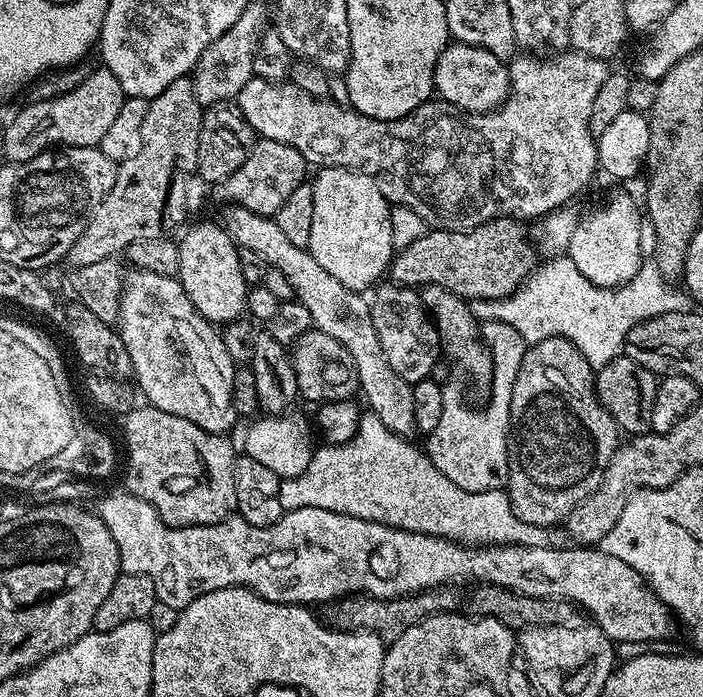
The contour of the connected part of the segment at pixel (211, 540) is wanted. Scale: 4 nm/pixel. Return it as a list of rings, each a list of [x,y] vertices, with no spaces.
[[[119,491],[110,493],[101,502],[100,508],[98,507],[98,515],[102,518],[106,530],[110,530],[114,542],[118,542],[121,569],[127,574],[138,574],[139,576],[150,578],[154,582],[157,601],[163,607],[165,604],[166,607],[173,608],[173,610],[185,608],[187,604],[194,602],[194,598],[202,598],[202,594],[210,594],[214,590],[222,590],[223,588],[249,588],[257,596],[266,598],[270,602],[313,606],[312,604],[324,604],[327,600],[336,602],[341,598],[347,598],[353,594],[374,596],[377,600],[394,600],[397,596],[410,596],[417,592],[427,592],[429,588],[448,586],[456,582],[452,580],[476,580],[472,582],[500,584],[512,592],[521,592],[527,596],[541,596],[544,600],[558,600],[561,602],[573,600],[574,603],[581,604],[593,616],[589,617],[594,621],[596,627],[604,631],[616,644],[621,644],[622,642],[638,642],[639,644],[651,645],[653,643],[652,640],[666,639],[672,632],[672,624],[674,625],[673,613],[658,598],[658,594],[652,589],[652,585],[645,580],[644,576],[638,574],[638,570],[626,566],[626,562],[622,562],[622,558],[614,558],[610,554],[600,551],[599,547],[596,546],[569,546],[562,550],[531,548],[530,546],[518,546],[517,544],[505,544],[503,546],[465,546],[453,540],[442,540],[439,536],[427,536],[421,532],[403,532],[400,528],[391,528],[378,522],[354,518],[350,514],[338,514],[334,510],[318,510],[314,506],[306,506],[293,512],[285,512],[284,515],[278,518],[278,522],[274,522],[268,528],[250,526],[250,522],[243,520],[239,514],[227,516],[225,520],[217,524],[194,526],[193,528],[172,528],[156,513],[156,508],[153,504],[146,502],[142,498],[138,498],[130,491]]]

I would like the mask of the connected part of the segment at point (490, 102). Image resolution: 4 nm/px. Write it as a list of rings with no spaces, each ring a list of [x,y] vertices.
[[[449,42],[438,58],[432,82],[435,95],[453,109],[464,114],[490,112],[499,108],[508,96],[508,64],[490,54],[490,50]]]

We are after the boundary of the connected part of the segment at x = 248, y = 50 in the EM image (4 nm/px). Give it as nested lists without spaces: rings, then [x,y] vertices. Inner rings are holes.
[[[255,10],[246,11],[222,38],[214,38],[206,50],[202,50],[202,58],[198,58],[195,68],[191,70],[190,79],[194,86],[194,94],[201,106],[217,104],[223,100],[235,101],[236,96],[250,82],[256,67],[256,43],[260,40],[262,23]]]

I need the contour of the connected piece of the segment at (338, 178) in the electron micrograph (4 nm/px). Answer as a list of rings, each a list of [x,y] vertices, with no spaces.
[[[320,168],[317,173],[316,180],[311,181],[314,223],[310,225],[307,249],[342,286],[367,293],[367,288],[371,289],[381,279],[379,276],[389,271],[394,259],[393,209],[373,176],[353,172],[351,168]]]

